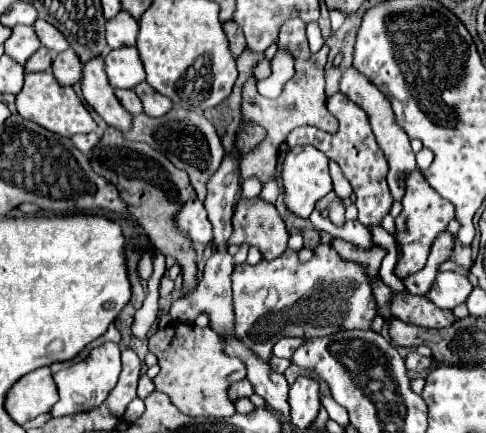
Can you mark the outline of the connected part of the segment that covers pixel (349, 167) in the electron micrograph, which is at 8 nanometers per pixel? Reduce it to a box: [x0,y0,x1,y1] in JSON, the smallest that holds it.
[285,92,393,226]

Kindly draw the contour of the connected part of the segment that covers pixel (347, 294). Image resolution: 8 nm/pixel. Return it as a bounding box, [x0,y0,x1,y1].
[231,244,375,362]

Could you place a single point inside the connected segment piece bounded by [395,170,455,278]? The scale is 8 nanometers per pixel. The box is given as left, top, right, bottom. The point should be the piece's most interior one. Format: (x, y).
(425, 214)

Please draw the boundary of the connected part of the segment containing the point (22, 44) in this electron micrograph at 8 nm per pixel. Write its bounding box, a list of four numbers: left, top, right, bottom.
[7,26,41,66]

